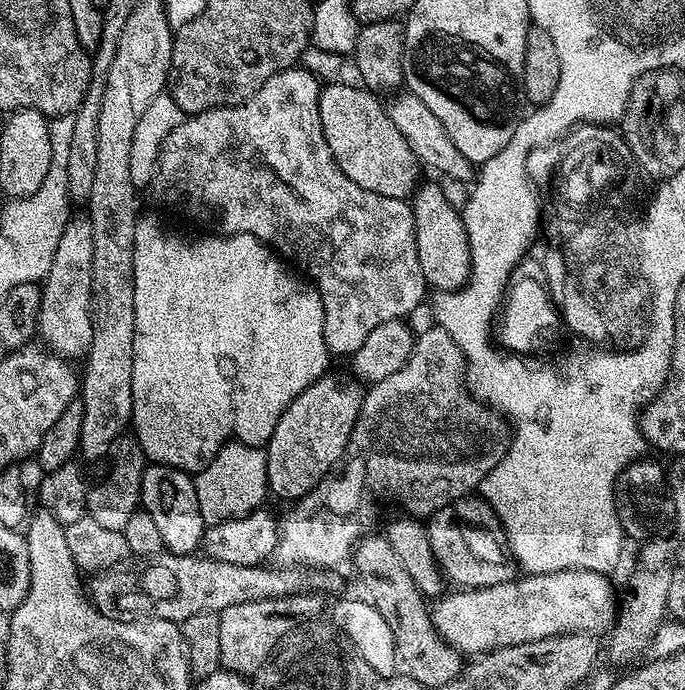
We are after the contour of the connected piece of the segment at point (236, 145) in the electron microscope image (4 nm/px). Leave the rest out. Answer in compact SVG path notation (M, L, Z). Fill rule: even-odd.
M293 66L284 69L283 72L274 74L263 86L252 95L249 100L240 104L233 104L231 108L211 108L205 112L189 115L162 142L160 153L156 155L156 171L150 185L172 208L185 212L192 220L198 223L212 234L233 236L234 234L250 234L267 244L273 252L279 254L285 261L297 264L300 268L308 271L307 279L311 281L320 294L320 301L324 307L324 337L329 353L347 357L356 352L362 342L366 342L366 334L382 322L390 322L408 315L424 300L426 285L422 266L418 266L418 250L416 249L416 231L414 230L414 218L412 217L412 205L408 200L398 198L386 198L374 194L370 190L362 190L334 162L330 154L330 146L326 146L326 138L322 134L322 122L318 114L318 102L322 84L317 77L313 76L302 66Z

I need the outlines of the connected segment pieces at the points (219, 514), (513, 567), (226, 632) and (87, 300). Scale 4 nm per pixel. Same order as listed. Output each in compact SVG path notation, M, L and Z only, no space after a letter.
M239 442L224 445L219 456L195 477L198 506L205 521L215 522L233 516L243 516L257 507L256 483L266 476L266 456L259 447L249 447Z
M467 494L442 506L432 516L427 517L426 527L430 550L441 573L451 583L453 580L454 583L461 584L461 589L494 586L517 575L517 565L504 548L504 531L500 528L500 520L496 517L496 511L483 498Z
M319 591L294 592L289 596L278 598L262 598L250 602L238 602L234 606L226 606L220 611L218 622L218 654L220 655L220 668L226 672L239 672L241 674L255 674L260 667L272 657L272 651L280 645L280 639L288 631L303 622L316 617L325 611L326 602Z
M89 234L58 238L54 262L50 262L48 275L40 288L38 329L48 351L73 362L84 358L90 350L94 333L91 329L91 266L93 265L94 240Z

